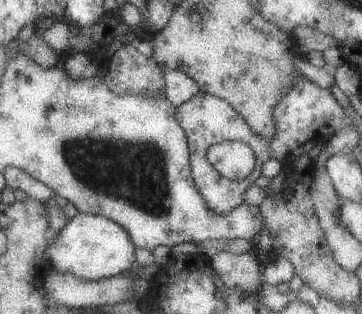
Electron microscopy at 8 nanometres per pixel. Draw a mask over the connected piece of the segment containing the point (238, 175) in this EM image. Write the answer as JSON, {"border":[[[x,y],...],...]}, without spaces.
{"border":[[[241,141],[213,143],[205,151],[205,159],[226,181],[248,179],[255,175],[254,151]]]}

